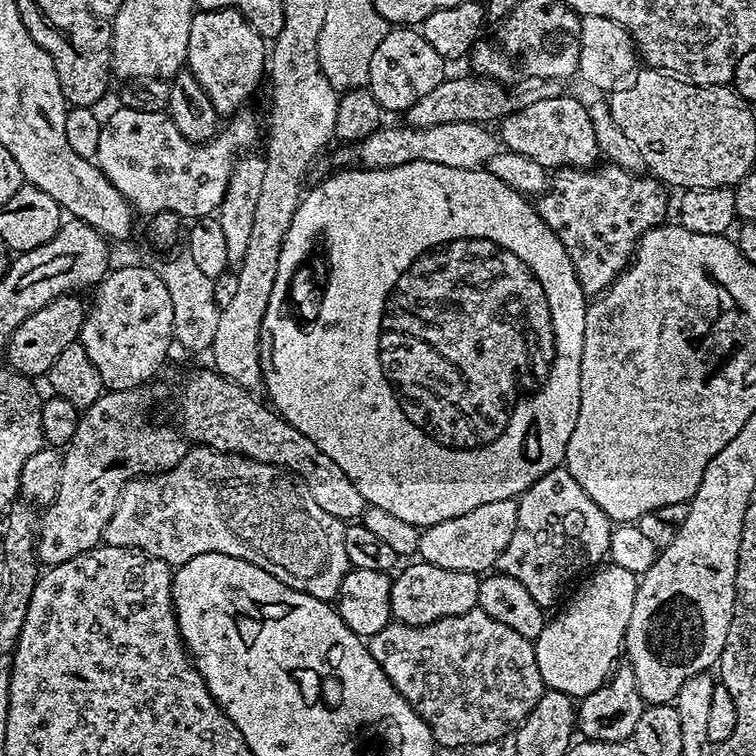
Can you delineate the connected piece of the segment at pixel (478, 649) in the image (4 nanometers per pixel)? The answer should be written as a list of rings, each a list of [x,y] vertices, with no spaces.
[[[478,606],[466,610],[466,614],[438,618],[438,622],[430,622],[422,626],[390,622],[385,628],[378,630],[378,634],[367,637],[366,643],[370,654],[374,654],[374,662],[378,662],[378,666],[382,666],[382,674],[386,674],[386,678],[390,678],[390,682],[394,682],[394,690],[398,690],[398,694],[402,694],[402,698],[406,698],[406,702],[410,702],[412,709],[420,715],[422,722],[426,722],[426,726],[430,726],[430,734],[441,749],[464,748],[467,744],[492,744],[495,740],[502,739],[507,732],[508,735],[515,733],[520,723],[530,714],[530,710],[534,710],[538,698],[542,698],[542,694],[546,691],[544,679],[538,670],[535,643],[522,638],[522,634],[517,634],[515,630],[510,630],[510,626],[505,626],[495,618],[490,618],[490,614],[486,614]]]

